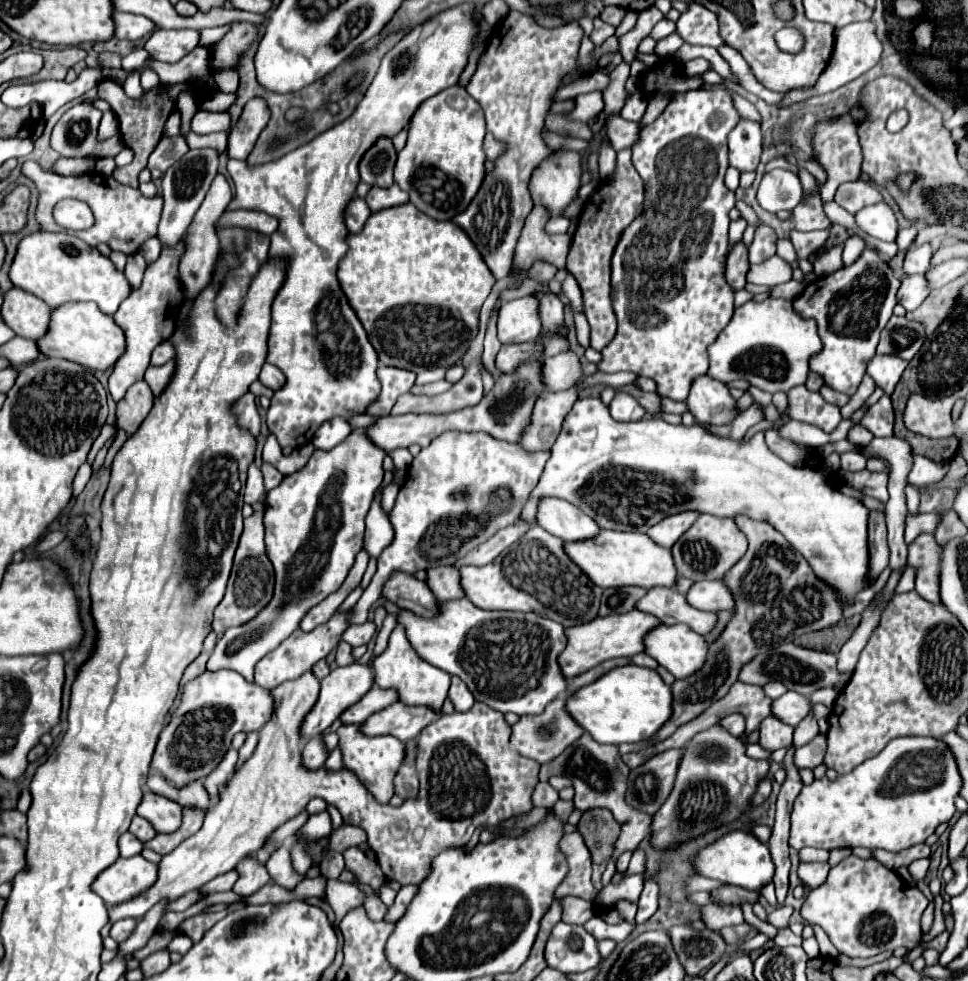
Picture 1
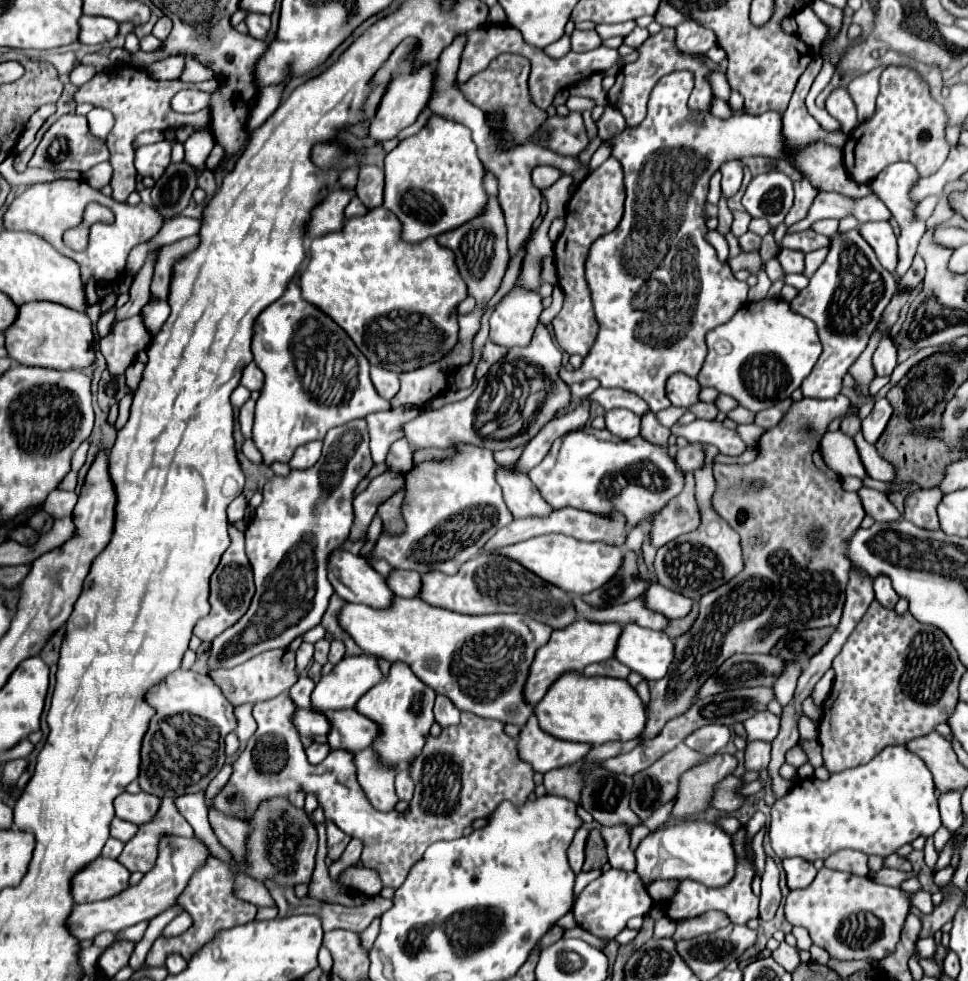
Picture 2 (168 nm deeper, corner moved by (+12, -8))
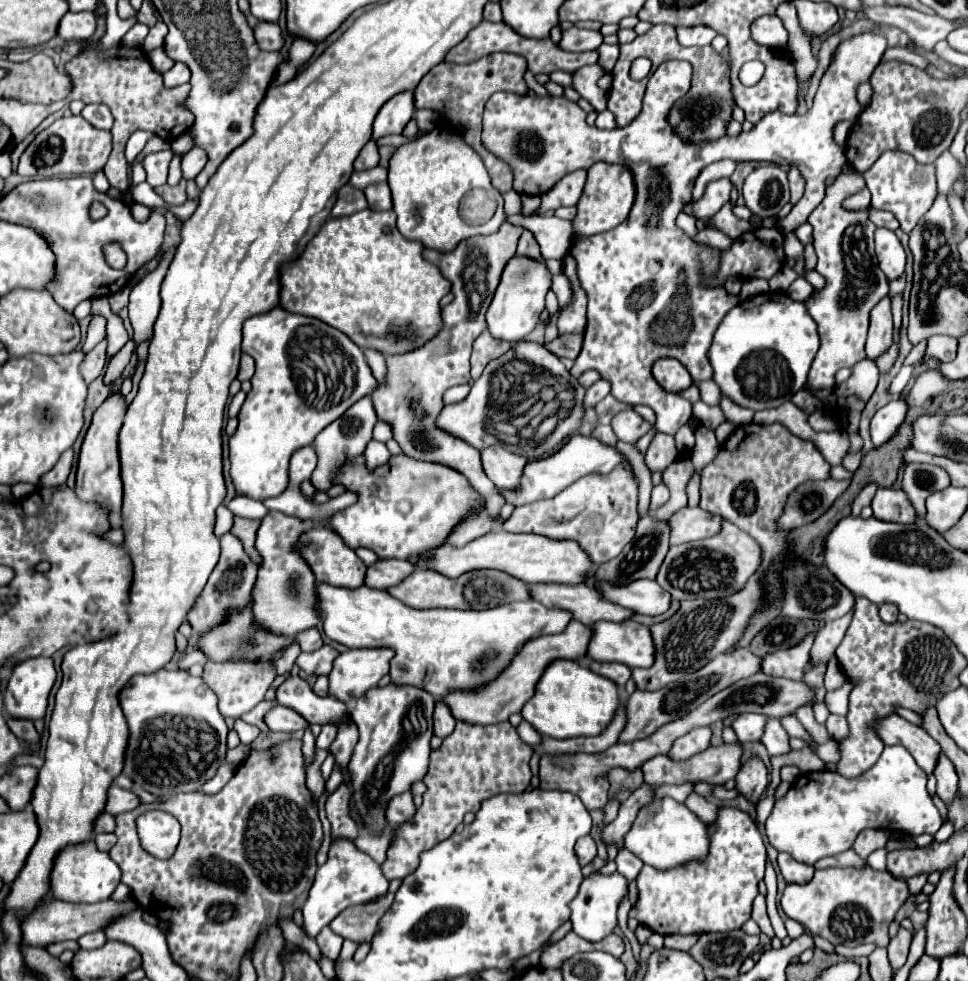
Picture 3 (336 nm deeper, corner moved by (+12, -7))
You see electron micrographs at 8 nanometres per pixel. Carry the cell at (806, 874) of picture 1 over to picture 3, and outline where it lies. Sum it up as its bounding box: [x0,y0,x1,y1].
[778,854,816,884]

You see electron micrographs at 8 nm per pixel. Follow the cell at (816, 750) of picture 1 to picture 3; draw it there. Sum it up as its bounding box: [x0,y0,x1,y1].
[762,718,792,756]

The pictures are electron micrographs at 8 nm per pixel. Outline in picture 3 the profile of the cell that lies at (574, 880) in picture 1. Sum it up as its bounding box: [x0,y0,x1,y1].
[574,836,596,866]

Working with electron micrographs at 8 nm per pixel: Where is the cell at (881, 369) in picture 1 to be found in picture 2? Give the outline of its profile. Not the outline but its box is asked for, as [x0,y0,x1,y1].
[872,335,896,377]

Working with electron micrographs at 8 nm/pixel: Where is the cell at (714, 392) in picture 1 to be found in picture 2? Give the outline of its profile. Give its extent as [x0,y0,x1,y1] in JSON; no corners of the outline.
[666,373,700,407]

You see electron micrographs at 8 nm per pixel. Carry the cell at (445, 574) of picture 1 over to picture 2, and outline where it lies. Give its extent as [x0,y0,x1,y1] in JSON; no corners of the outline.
[386,569,420,597]

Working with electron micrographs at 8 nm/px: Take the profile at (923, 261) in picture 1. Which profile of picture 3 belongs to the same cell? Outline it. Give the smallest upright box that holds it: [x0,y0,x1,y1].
[864,152,936,232]

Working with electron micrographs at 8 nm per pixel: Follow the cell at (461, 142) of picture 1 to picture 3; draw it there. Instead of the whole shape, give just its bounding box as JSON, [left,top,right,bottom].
[388,128,508,250]

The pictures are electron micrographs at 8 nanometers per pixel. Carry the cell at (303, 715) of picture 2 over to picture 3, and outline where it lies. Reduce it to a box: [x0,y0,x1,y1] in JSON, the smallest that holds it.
[266,704,310,732]

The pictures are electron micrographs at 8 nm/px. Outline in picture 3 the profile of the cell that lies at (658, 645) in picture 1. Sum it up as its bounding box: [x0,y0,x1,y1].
[590,620,654,668]

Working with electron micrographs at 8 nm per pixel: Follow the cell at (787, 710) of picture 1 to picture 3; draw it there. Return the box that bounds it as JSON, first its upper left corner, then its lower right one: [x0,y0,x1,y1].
[732,714,768,742]

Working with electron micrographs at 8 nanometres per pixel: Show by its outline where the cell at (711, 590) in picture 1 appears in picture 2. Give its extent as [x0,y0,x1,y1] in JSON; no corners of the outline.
[644,583,696,619]

